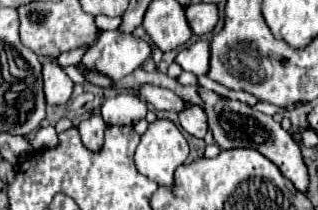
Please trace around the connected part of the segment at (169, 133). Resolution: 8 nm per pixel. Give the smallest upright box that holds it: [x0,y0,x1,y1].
[135,119,189,187]

